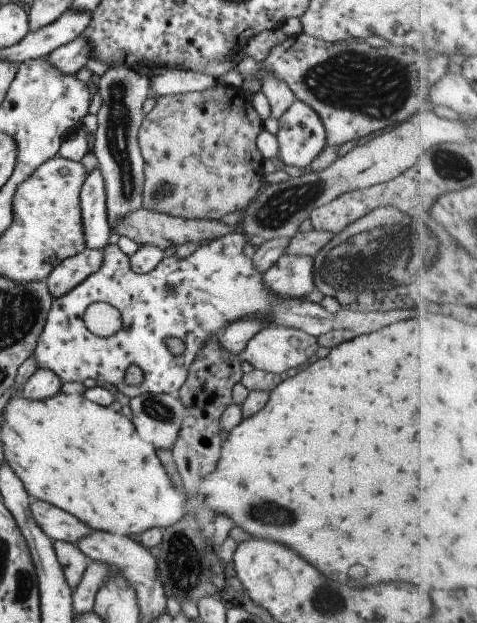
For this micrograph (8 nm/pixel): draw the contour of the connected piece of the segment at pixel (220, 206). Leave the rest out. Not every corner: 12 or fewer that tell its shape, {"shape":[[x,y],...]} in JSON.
{"shape":[[158,97],[142,207],[217,220],[265,184],[252,97]]}

